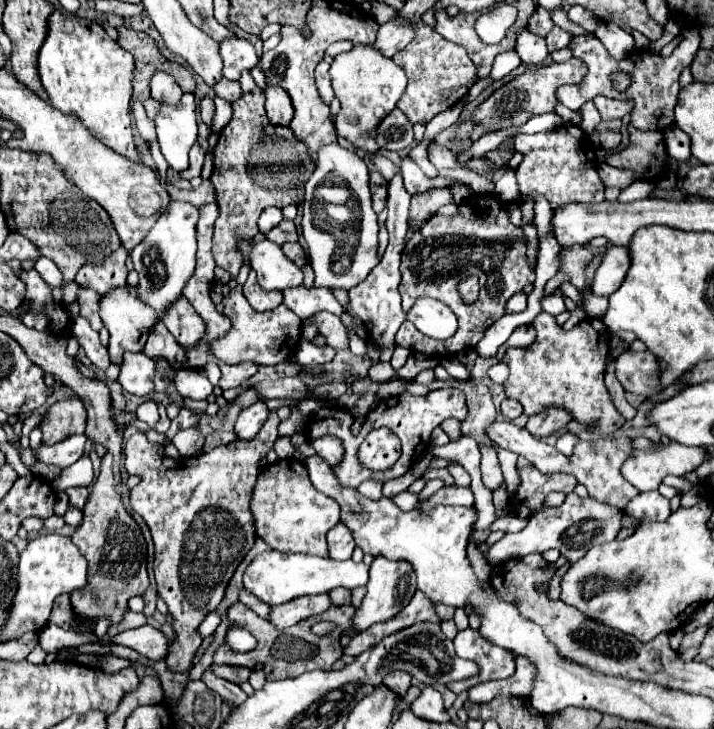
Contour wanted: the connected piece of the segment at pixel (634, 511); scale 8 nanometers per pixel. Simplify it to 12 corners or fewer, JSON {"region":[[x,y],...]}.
{"region":[[640,492],[624,512],[666,520],[670,504],[660,492]]}

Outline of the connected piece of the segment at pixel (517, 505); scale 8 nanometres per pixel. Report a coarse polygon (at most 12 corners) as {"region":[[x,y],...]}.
{"region":[[518,470],[512,510],[528,518],[544,510],[550,492],[574,492],[572,474]]}

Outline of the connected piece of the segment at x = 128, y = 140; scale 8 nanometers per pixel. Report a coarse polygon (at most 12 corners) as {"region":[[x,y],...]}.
{"region":[[54,10],[38,52],[48,102],[134,162],[134,58]]}

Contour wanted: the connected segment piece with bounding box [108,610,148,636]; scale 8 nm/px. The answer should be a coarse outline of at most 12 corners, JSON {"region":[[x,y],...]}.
{"region":[[126,612],[120,624],[108,628],[114,636],[128,628],[144,626],[148,620],[140,612]]}

